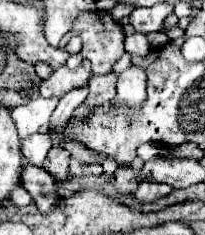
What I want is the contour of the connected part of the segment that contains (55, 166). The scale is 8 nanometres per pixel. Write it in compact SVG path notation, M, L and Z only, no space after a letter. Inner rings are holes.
M52 147L48 151L48 157L44 161L44 169L56 179L56 181L68 181L70 179L70 169L68 169L68 159L70 153L62 147Z

